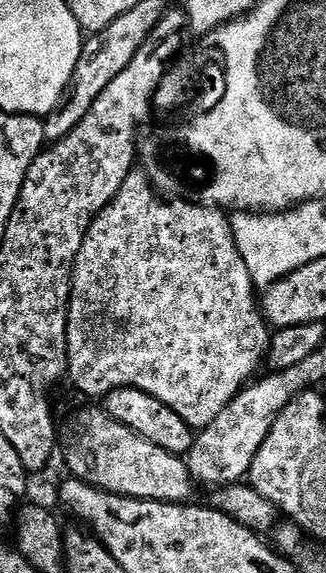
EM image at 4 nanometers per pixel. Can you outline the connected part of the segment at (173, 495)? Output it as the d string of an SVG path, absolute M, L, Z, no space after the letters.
M103 408L80 409L58 433L58 449L73 478L107 493L137 497L143 501L184 503L194 488L192 473L184 457L176 457L162 447L154 447L142 435L122 427Z

